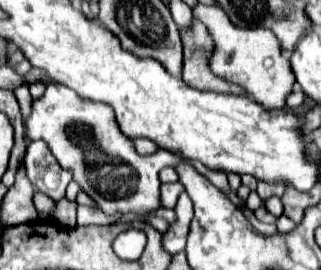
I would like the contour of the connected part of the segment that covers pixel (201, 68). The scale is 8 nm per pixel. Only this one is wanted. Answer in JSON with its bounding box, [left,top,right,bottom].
[181,19,245,95]

